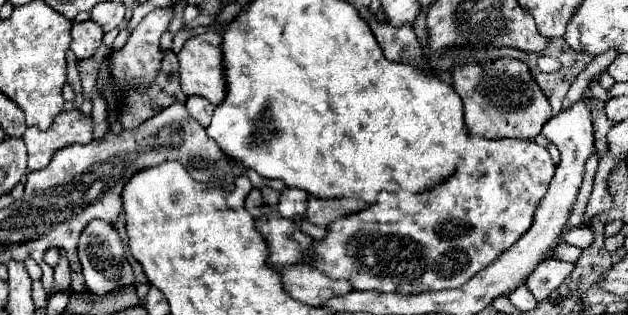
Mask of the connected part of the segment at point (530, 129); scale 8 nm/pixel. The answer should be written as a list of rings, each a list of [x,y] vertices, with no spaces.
[[[512,58],[482,62],[482,66],[466,64],[454,70],[454,90],[464,102],[464,122],[470,134],[484,138],[520,136],[532,140],[540,134],[544,122],[552,118],[552,108],[534,82],[528,66]]]

